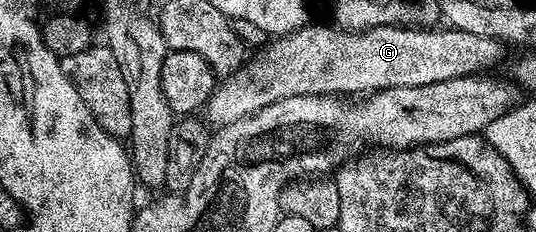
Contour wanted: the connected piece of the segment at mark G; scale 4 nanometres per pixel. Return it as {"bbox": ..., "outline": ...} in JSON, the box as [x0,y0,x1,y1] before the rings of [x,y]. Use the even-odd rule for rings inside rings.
{"bbox":[205,25,504,129],"outline":[[[307,25],[291,35],[277,36],[265,44],[267,47],[255,59],[254,56],[247,58],[239,71],[225,76],[206,102],[205,122],[215,123],[215,128],[221,129],[284,97],[358,97],[384,89],[412,89],[436,81],[452,81],[456,77],[487,72],[488,67],[497,65],[504,51],[497,39],[453,29],[430,31],[396,26],[343,33],[330,25],[314,26]]]}

